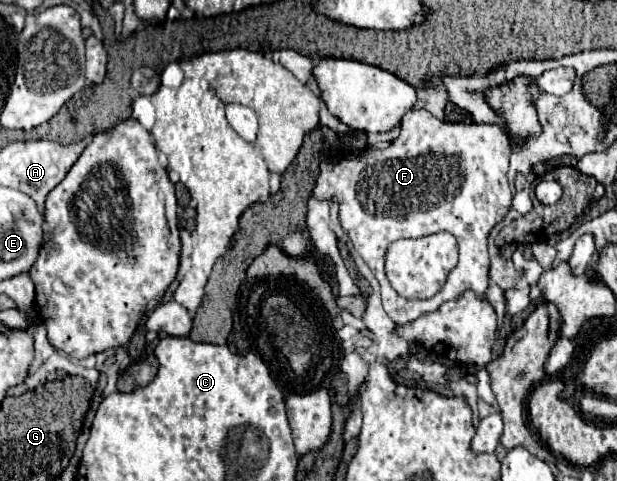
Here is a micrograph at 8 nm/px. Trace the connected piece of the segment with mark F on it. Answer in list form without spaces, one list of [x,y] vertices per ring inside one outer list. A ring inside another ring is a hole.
[[[557,67],[539,77],[519,75],[503,85],[485,89],[483,95],[487,103],[505,125],[439,123],[429,111],[413,109],[403,115],[401,135],[385,151],[371,151],[355,161],[347,155],[339,159],[339,163],[331,163],[327,155],[323,157],[313,197],[335,197],[339,201],[339,221],[353,247],[375,273],[381,285],[385,313],[395,325],[413,323],[425,313],[437,311],[445,301],[459,299],[465,291],[473,291],[479,299],[485,299],[491,263],[487,237],[493,225],[507,215],[513,199],[507,181],[513,143],[527,137],[525,129],[537,129],[537,135],[543,133],[535,101],[543,93],[565,95],[573,87],[573,81],[575,71],[571,67]],[[439,231],[449,231],[459,243],[459,263],[449,273],[447,285],[427,301],[401,299],[383,273],[383,257],[389,243]]]

